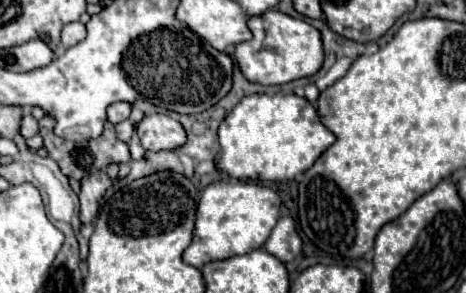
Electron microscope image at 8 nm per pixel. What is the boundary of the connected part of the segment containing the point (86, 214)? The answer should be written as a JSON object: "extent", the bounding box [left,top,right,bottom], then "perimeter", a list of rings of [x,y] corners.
{"extent":[78,171,112,225],"perimeter":[[[98,171],[98,173],[82,177],[80,183],[82,183],[82,191],[78,195],[78,199],[80,199],[80,221],[88,225],[96,219],[100,199],[106,193],[106,189],[112,185],[112,181],[104,171]]]}

